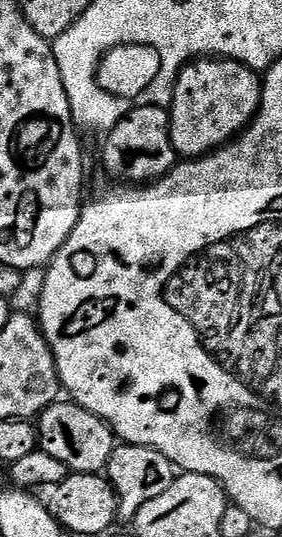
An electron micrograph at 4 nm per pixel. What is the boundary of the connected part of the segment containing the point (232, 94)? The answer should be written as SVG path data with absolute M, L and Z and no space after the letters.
M198 58L185 65L173 86L173 103L168 109L169 137L181 158L207 156L241 135L261 104L263 80L238 60Z

